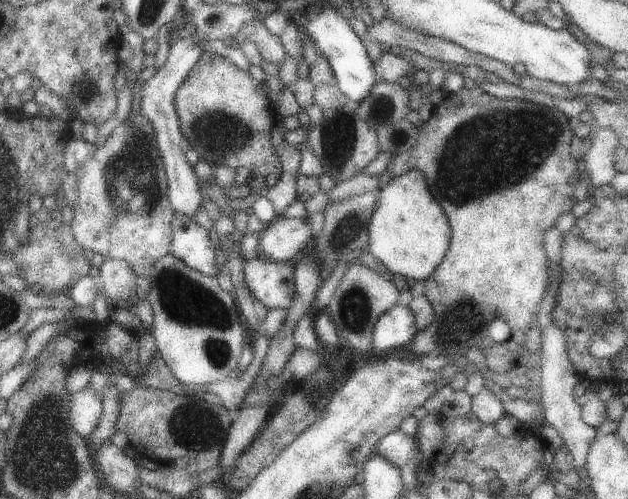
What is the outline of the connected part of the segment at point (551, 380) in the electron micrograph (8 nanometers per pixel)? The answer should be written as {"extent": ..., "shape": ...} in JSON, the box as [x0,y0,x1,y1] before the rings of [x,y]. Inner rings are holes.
{"extent":[541,322,597,478],"shape":[[[556,322],[542,331],[542,362],[541,362],[541,401],[544,421],[557,430],[563,446],[569,451],[573,466],[581,478],[585,476],[586,463],[590,453],[593,438],[597,430],[584,422],[583,407],[579,406],[574,395],[575,385],[582,379],[577,374],[573,364],[567,357],[566,338],[563,328]]]}

